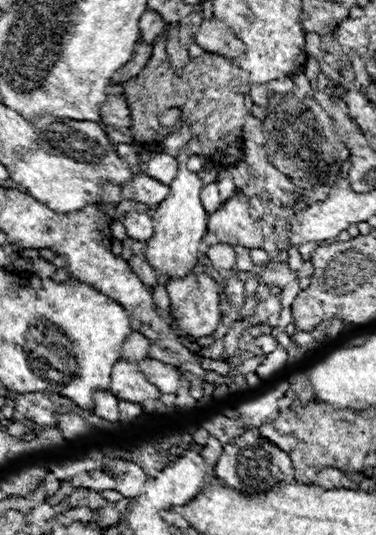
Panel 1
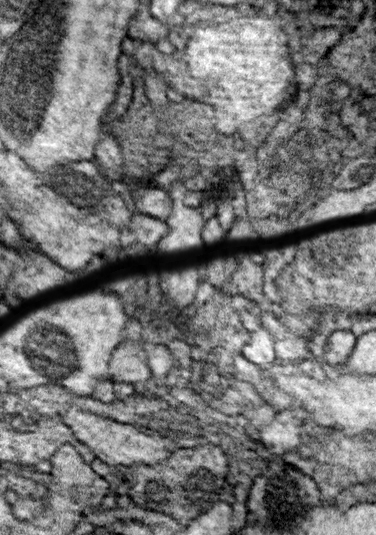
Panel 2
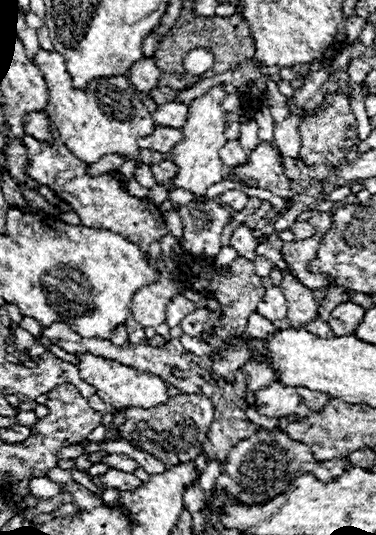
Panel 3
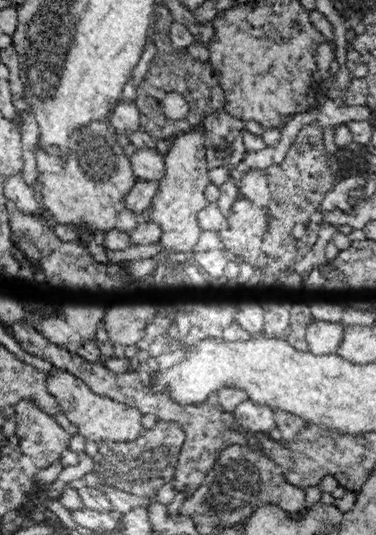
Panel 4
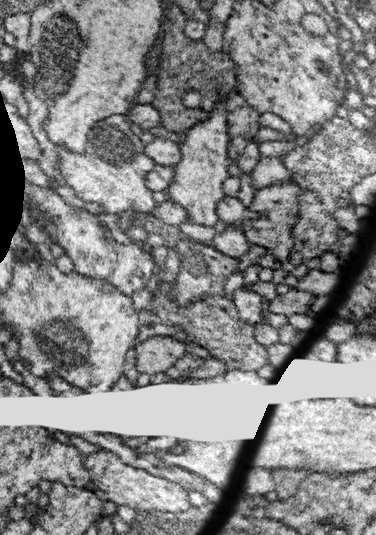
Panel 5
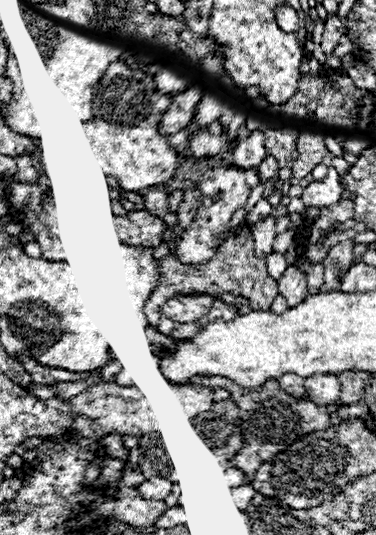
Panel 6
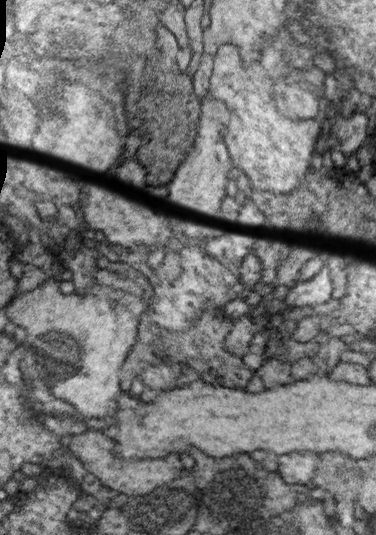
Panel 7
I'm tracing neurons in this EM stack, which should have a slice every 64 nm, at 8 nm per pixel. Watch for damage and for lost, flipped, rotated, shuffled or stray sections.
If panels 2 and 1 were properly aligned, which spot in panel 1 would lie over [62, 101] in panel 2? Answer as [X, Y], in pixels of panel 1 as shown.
[69, 62]

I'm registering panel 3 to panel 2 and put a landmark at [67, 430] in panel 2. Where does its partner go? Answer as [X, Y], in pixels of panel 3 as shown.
[71, 368]

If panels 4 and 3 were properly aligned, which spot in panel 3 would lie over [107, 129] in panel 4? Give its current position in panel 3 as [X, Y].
[129, 85]

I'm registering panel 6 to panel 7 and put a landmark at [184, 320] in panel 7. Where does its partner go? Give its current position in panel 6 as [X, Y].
[210, 250]

